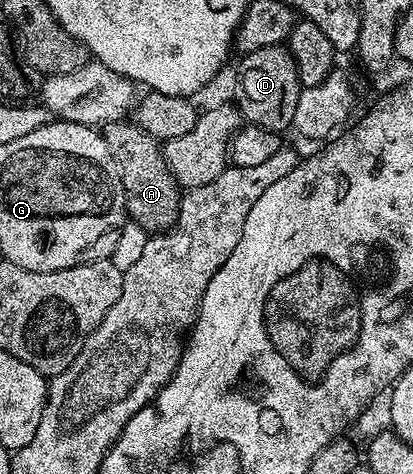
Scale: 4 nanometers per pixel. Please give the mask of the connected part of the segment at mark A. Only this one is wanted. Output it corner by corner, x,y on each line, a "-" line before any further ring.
132,121
106,123
103,134
107,149
111,149
111,157
117,162
121,174
128,218
143,227
157,225
161,231
172,227
181,208
183,191
167,165
162,144

